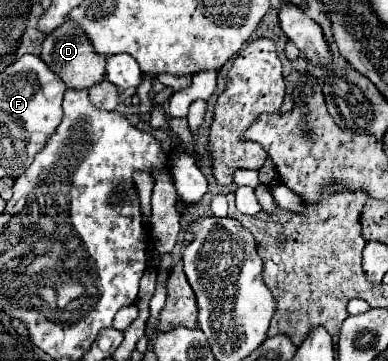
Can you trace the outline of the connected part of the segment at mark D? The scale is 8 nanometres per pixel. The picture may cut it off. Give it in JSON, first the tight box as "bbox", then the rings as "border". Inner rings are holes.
{"bbox":[41,21,107,89],"border":[[[65,21],[61,27],[57,27],[55,31],[51,31],[47,35],[45,43],[43,43],[41,59],[47,63],[47,67],[53,73],[57,73],[63,79],[63,83],[69,89],[89,89],[89,87],[93,87],[95,83],[99,83],[105,77],[105,59],[107,57],[99,55],[91,47],[91,43],[89,43],[83,27],[79,27],[77,23]]]}

